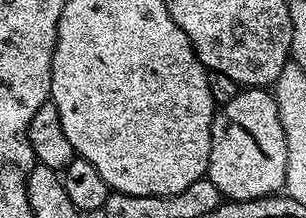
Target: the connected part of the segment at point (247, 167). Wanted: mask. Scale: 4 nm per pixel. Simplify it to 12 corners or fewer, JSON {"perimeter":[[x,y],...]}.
{"perimeter":[[244,88],[211,120],[206,180],[232,201],[287,183],[274,96]]}

